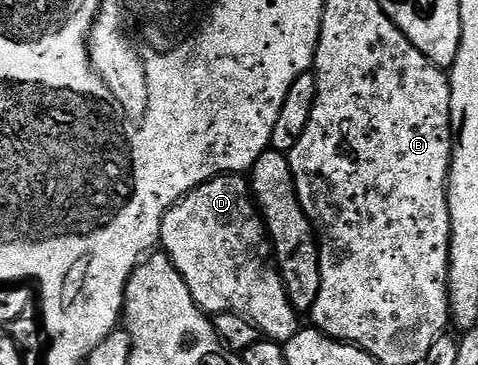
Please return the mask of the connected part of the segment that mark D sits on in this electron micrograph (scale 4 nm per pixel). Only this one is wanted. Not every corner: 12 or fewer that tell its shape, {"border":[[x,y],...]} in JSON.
{"border":[[242,174],[167,210],[193,301],[282,345],[301,315]]}

